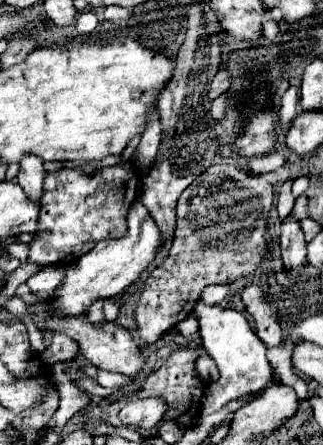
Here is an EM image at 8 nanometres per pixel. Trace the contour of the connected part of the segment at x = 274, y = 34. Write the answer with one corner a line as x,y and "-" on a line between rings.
267,17
267,19
263,21
263,35
265,35
269,41
277,43
277,41
279,41
279,25
277,25
277,21
273,21
271,17

